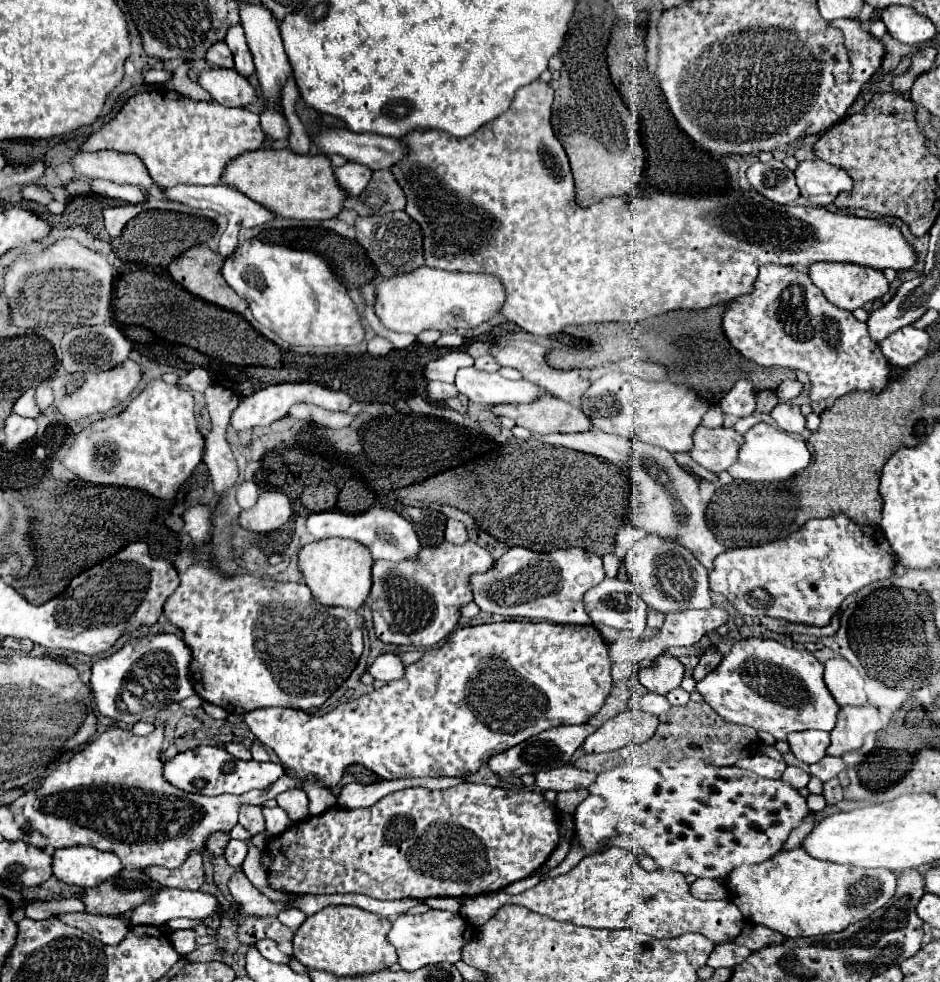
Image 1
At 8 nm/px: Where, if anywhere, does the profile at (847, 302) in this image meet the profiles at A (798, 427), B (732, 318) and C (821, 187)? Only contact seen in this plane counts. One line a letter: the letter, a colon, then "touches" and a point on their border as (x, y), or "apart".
A: apart
B: touches (825, 295)
C: apart

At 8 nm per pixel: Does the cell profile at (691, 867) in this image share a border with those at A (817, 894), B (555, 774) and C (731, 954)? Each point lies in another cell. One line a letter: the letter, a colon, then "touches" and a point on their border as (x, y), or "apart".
A: touches (754, 864)
B: touches (594, 781)
C: apart

